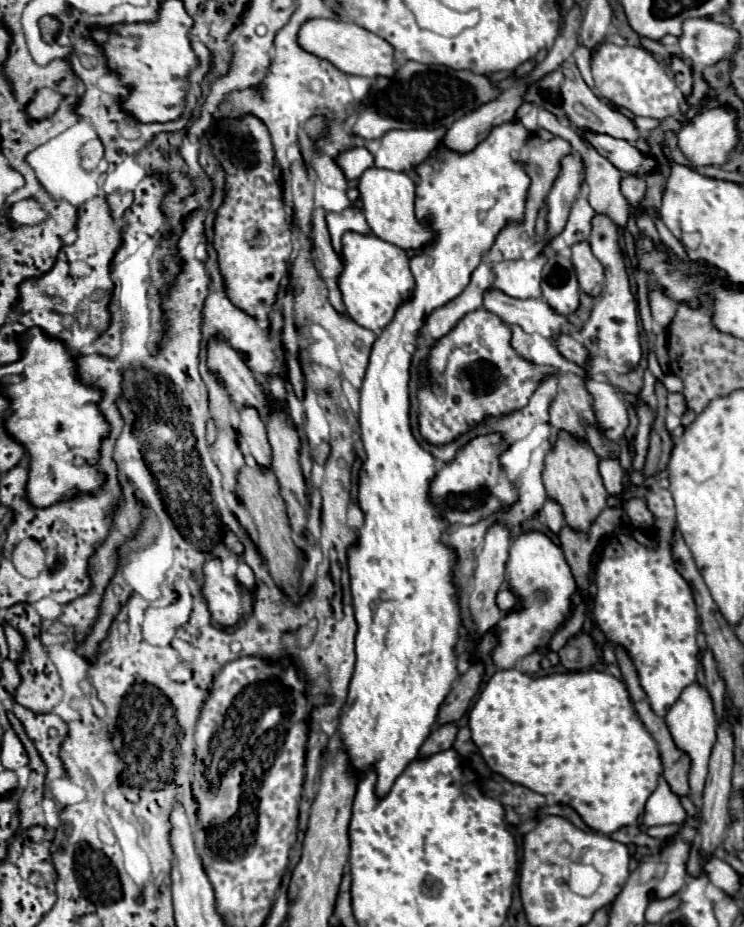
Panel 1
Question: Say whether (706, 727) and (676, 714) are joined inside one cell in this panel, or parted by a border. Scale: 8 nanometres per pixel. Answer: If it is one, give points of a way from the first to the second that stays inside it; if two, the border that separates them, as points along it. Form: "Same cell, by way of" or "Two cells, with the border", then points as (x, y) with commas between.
Same cell, by way of (704, 724), (689, 715)

